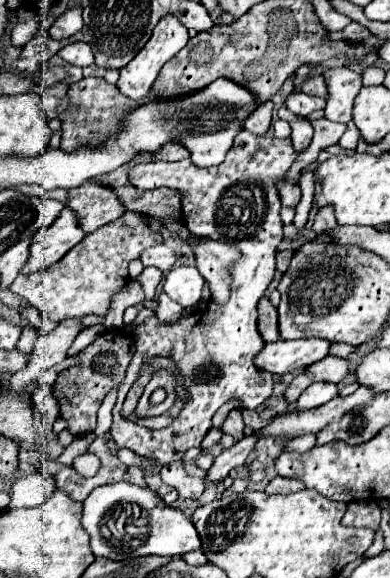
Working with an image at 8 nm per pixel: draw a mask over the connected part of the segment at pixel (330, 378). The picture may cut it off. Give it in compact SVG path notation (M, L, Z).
M325 356L323 360L313 362L311 366L307 366L301 374L297 374L293 378L289 388L285 390L285 400L295 402L299 398L299 394L313 382L319 382L319 380L323 380L323 382L341 382L347 374L349 374L349 360L347 358Z

